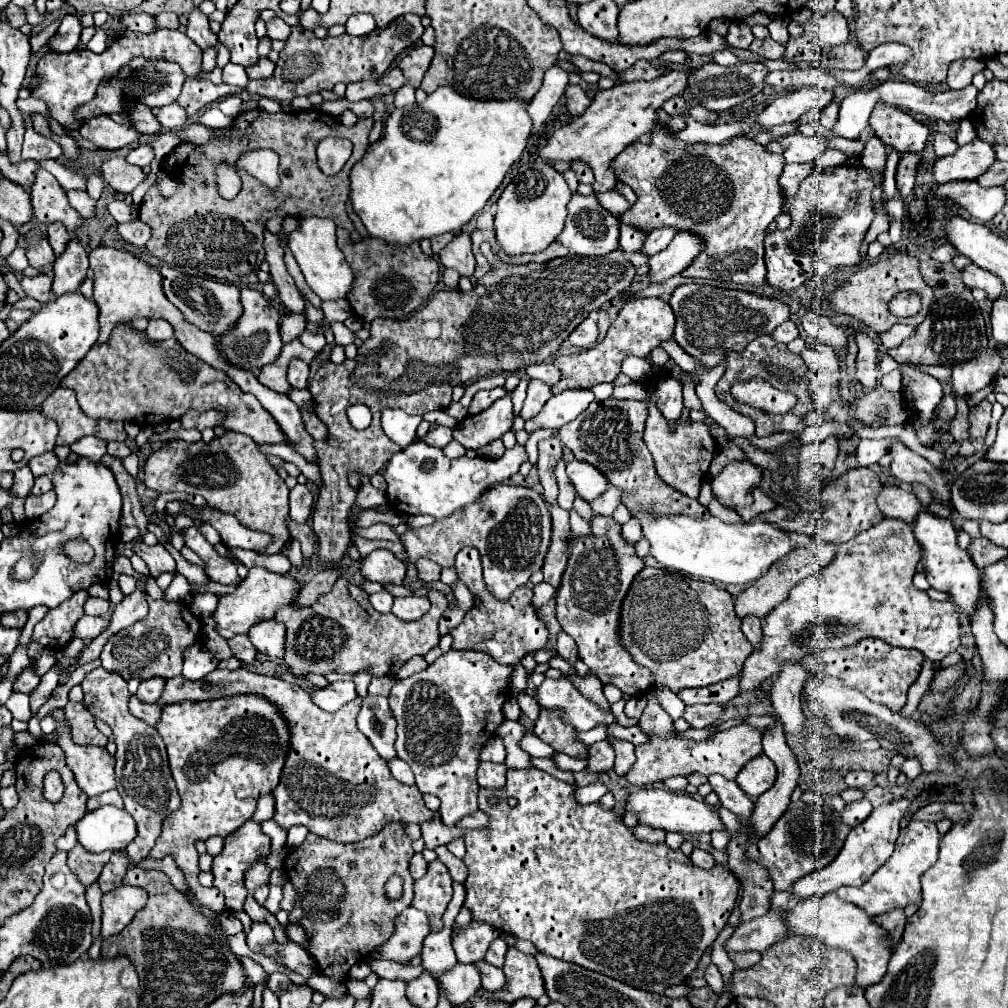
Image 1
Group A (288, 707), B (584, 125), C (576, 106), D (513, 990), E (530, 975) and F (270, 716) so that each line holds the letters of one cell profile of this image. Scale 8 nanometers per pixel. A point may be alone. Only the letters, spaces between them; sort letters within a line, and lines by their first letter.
A
B
C
D E
F

